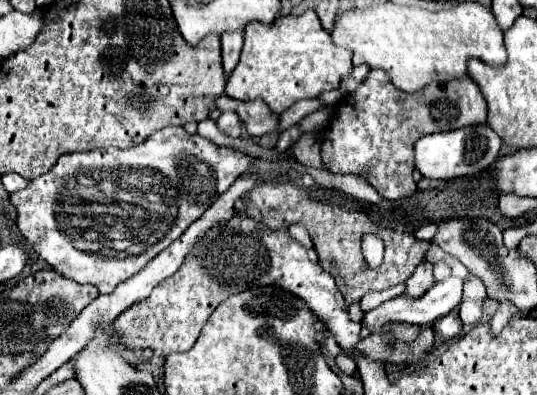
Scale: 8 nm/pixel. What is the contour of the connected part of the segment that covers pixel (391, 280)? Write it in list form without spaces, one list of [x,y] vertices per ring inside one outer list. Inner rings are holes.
[[[262,180],[248,194],[236,200],[234,208],[274,230],[288,228],[290,224],[304,224],[314,240],[320,266],[334,276],[336,286],[346,298],[346,304],[360,300],[368,290],[388,290],[396,284],[406,282],[406,278],[414,272],[414,268],[424,260],[424,254],[428,250],[428,242],[418,240],[410,232],[376,226],[376,222],[368,214],[314,200],[306,188],[294,186],[290,182]],[[368,232],[380,236],[386,244],[384,262],[378,268],[370,268],[360,250],[360,240]]]

